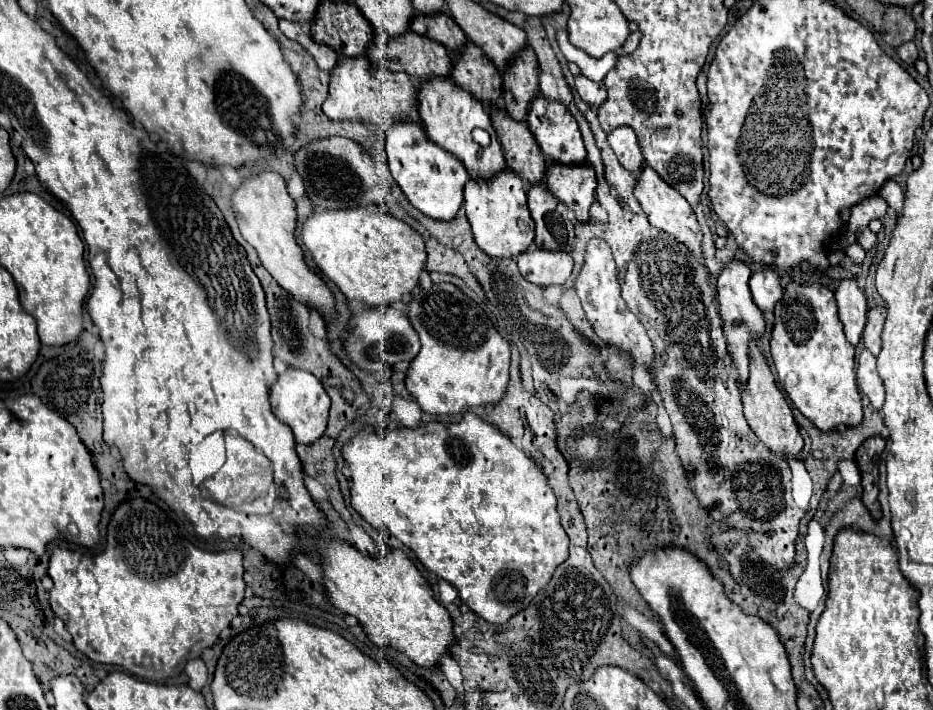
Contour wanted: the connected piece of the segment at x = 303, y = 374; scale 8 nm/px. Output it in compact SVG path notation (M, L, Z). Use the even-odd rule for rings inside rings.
M287 369L287 373L279 375L277 383L271 387L271 409L273 415L283 421L287 427L291 427L295 441L309 445L315 443L315 439L319 439L319 435L323 435L325 427L327 427L327 413L329 413L329 395L325 393L323 385L319 383L319 379L315 379L315 375L307 373L307 371L299 371L299 369Z

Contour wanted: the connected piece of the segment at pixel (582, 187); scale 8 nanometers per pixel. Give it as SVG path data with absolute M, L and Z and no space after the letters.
M551 163L545 173L545 187L573 209L581 223L589 219L589 207L597 187L595 171L589 163L587 167L559 167L559 163Z

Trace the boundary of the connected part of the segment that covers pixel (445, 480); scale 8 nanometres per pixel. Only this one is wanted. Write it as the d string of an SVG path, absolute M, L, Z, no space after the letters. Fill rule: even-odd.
M465 413L463 419L459 423L453 423L453 425L429 423L429 425L423 425L419 429L413 429L415 437L407 437L409 433L411 433L411 429L377 433L373 427L367 427L353 441L349 441L343 447L343 457L345 457L345 461L349 463L349 469L351 469L351 483L353 483L351 505L353 505L353 509L373 527L381 527L381 525L389 527L389 531L403 545L413 549L413 553L419 557L423 567L427 571L435 573L437 577L445 579L447 583L451 583L459 591L461 601L473 613L477 613L481 619L485 619L487 623L497 623L497 625L507 623L513 615L527 609L527 605L537 595L537 591L541 591L551 581L555 567L559 567L559 563L563 563L569 555L569 539L567 539L565 529L559 523L559 513L555 509L555 495L553 495L553 491L547 483L547 477L539 469L539 465L535 461L531 461L519 447L515 447L497 427L489 425L487 421L483 421L481 417L477 417L473 413Z

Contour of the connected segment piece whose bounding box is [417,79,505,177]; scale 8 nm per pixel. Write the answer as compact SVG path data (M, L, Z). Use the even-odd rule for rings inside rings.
M427 79L427 83L421 83L417 89L417 103L419 103L417 105L419 117L425 125L429 139L435 141L439 147L447 149L449 153L453 153L455 157L459 157L465 163L471 177L489 177L489 175L493 177L495 173L505 169L503 149L501 149L495 129L491 125L489 113L485 111L483 103L475 103L475 99L471 99L471 95L467 95L467 91L457 87L453 79ZM475 127L489 131L489 135L491 135L489 147L481 147L479 143L475 143L471 139L471 131Z

